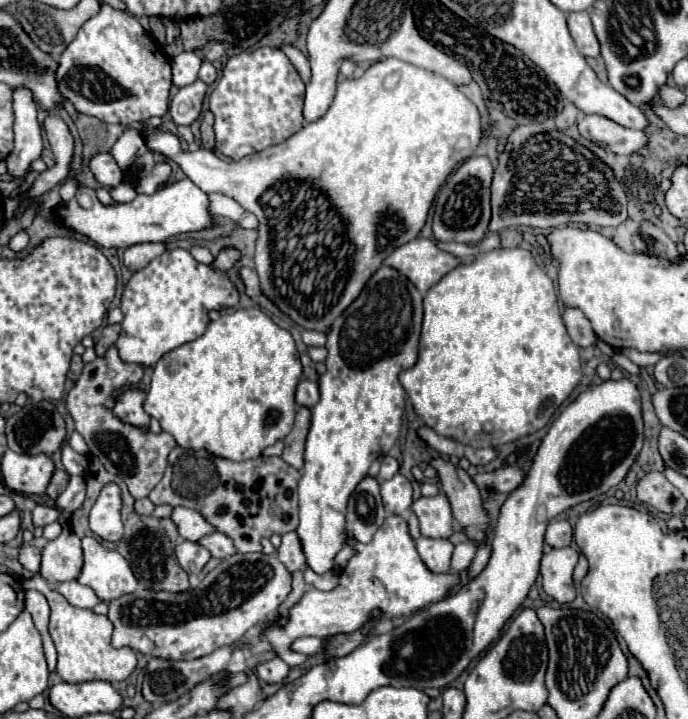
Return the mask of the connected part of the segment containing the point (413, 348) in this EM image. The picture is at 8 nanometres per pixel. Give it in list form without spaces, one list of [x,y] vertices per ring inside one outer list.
[[[381,265],[375,275],[367,281],[361,295],[333,321],[331,331],[327,333],[327,371],[319,377],[321,399],[311,409],[311,429],[305,445],[305,467],[299,481],[299,527],[297,535],[303,545],[305,563],[317,575],[323,575],[333,569],[335,555],[345,547],[345,513],[347,501],[357,483],[367,477],[371,463],[387,455],[395,445],[405,409],[405,389],[399,383],[399,373],[409,369],[417,361],[419,333],[423,321],[423,295],[395,269]]]

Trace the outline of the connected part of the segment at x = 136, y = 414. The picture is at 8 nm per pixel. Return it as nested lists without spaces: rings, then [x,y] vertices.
[[[129,389],[119,395],[119,405],[115,405],[115,415],[131,425],[147,427],[149,415],[143,411],[143,401],[145,401],[145,391]]]

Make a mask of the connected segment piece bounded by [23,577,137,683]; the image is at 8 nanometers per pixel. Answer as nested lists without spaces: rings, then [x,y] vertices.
[[[43,577],[35,579],[23,579],[23,587],[33,587],[39,593],[43,593],[49,601],[51,607],[51,623],[49,623],[49,633],[55,641],[59,661],[57,661],[57,673],[63,681],[67,683],[83,683],[83,681],[93,681],[93,679],[103,679],[111,683],[119,683],[127,679],[135,665],[135,651],[129,647],[115,649],[111,645],[111,635],[113,635],[113,623],[105,615],[97,615],[91,609],[81,609],[73,607],[61,593],[53,591],[49,583]]]

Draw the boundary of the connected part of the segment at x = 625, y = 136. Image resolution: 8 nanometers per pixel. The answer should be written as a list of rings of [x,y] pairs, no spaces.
[[[585,115],[577,121],[577,125],[579,125],[579,133],[585,139],[597,145],[605,145],[607,151],[613,151],[619,155],[633,155],[639,149],[647,147],[649,143],[643,131],[621,127],[619,123],[601,115]]]

